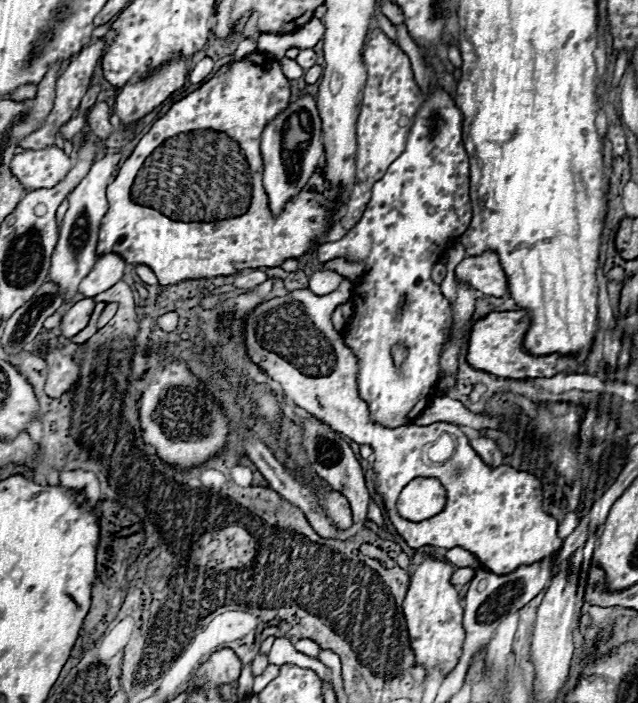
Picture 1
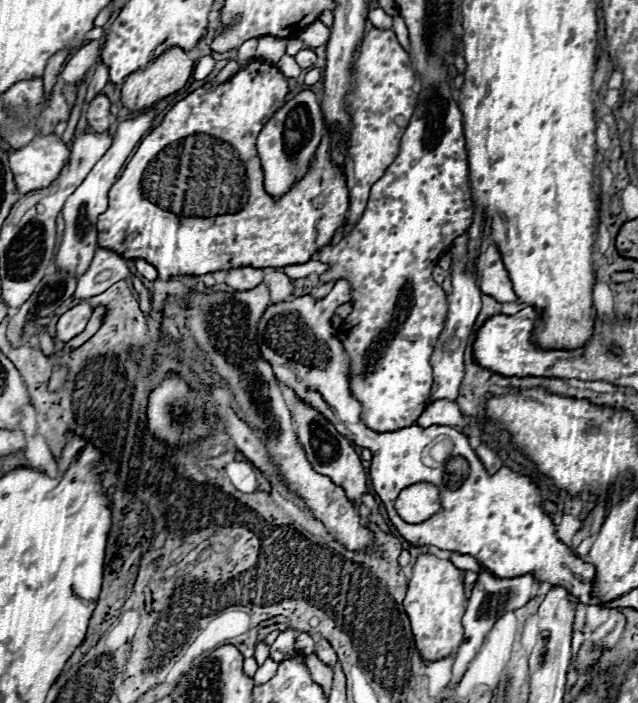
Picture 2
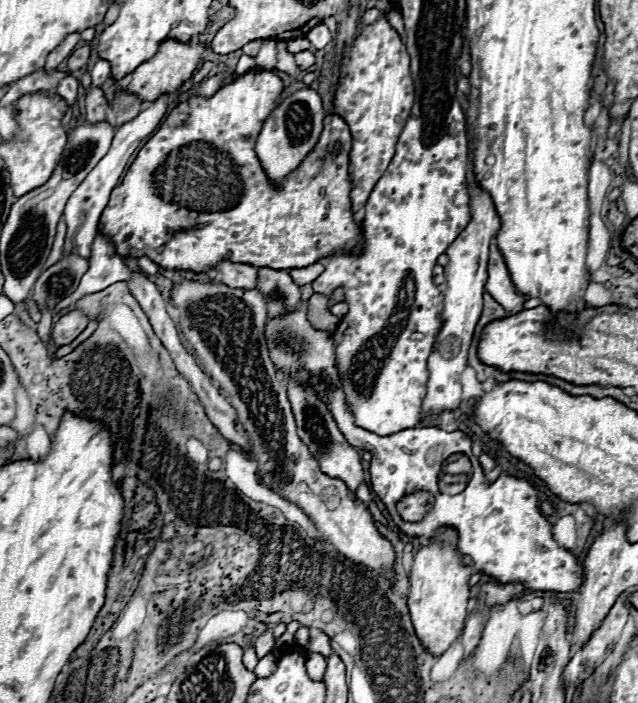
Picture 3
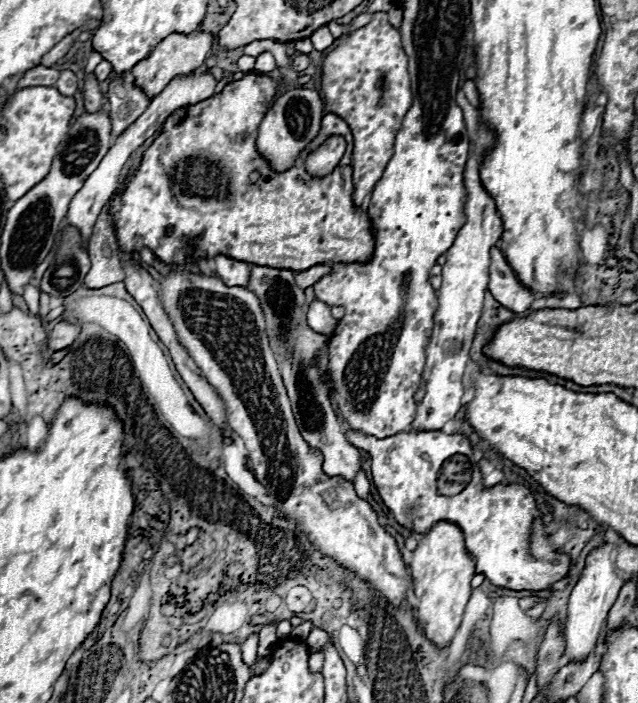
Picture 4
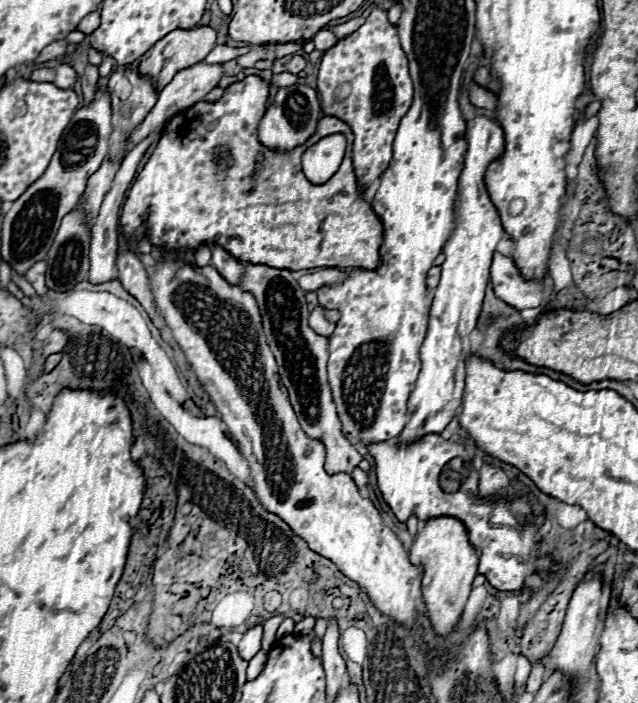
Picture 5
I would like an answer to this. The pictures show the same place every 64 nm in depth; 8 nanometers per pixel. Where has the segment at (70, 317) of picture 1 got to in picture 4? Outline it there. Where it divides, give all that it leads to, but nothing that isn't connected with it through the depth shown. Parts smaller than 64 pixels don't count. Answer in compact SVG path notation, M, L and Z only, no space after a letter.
M58 322L54 326L54 330L50 332L48 336L48 348L52 348L54 352L56 350L62 350L66 346L70 346L80 334L80 326L78 324L72 324L72 322Z

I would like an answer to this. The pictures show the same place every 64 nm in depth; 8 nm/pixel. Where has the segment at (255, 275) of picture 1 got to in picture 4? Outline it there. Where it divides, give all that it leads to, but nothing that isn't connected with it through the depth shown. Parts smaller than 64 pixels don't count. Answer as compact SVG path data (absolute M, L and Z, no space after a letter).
M216 256L214 262L216 262L216 272L226 286L248 286L252 268L250 264L232 260L228 256Z

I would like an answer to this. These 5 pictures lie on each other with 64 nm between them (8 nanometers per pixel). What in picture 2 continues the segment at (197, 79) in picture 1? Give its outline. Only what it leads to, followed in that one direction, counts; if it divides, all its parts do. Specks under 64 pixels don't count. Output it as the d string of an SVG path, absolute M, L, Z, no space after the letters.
M211 56L202 57L193 72L193 78L196 81L205 79L213 70L216 61Z

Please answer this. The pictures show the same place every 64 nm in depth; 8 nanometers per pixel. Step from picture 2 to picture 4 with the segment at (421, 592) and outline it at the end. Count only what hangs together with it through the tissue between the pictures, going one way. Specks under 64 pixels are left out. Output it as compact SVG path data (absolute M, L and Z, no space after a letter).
M452 522L434 524L432 530L424 534L424 540L414 550L410 570L412 570L412 580L414 580L414 596L418 602L412 606L412 612L414 612L414 620L418 622L418 626L422 622L424 636L438 648L448 646L456 630L460 628L466 602L472 592L470 580L476 574L474 566L476 564L472 556L464 548L462 530Z

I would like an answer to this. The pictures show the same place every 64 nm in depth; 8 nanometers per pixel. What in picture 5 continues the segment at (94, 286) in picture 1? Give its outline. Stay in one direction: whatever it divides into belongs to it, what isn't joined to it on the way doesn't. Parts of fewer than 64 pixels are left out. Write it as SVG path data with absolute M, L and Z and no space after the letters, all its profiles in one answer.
M158 128L156 132L152 132L152 136L144 138L124 160L122 160L122 166L114 178L114 184L112 184L112 190L108 192L108 196L104 198L102 202L102 208L100 208L100 214L98 218L94 220L92 224L92 240L90 240L90 272L88 272L88 280L92 284L102 284L102 282L110 282L110 280L118 280L118 268L116 268L116 256L118 256L118 210L120 210L120 204L124 202L124 194L132 182L132 178L136 176L136 168L146 152L146 148L156 142L162 134L162 128Z

